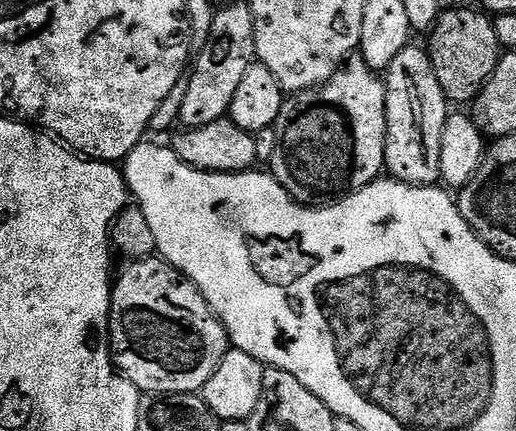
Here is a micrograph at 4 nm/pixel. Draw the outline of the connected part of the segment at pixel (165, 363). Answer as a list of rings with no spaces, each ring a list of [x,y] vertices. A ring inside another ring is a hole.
[[[161,258],[148,260],[136,260],[122,272],[122,277],[115,279],[110,293],[110,354],[114,367],[121,372],[127,380],[131,380],[142,394],[169,394],[171,392],[188,392],[191,394],[201,393],[202,387],[216,374],[216,366],[224,358],[224,354],[230,351],[232,345],[229,336],[226,335],[226,328],[218,319],[217,314],[208,306],[204,294],[186,276],[174,269],[174,267]]]

